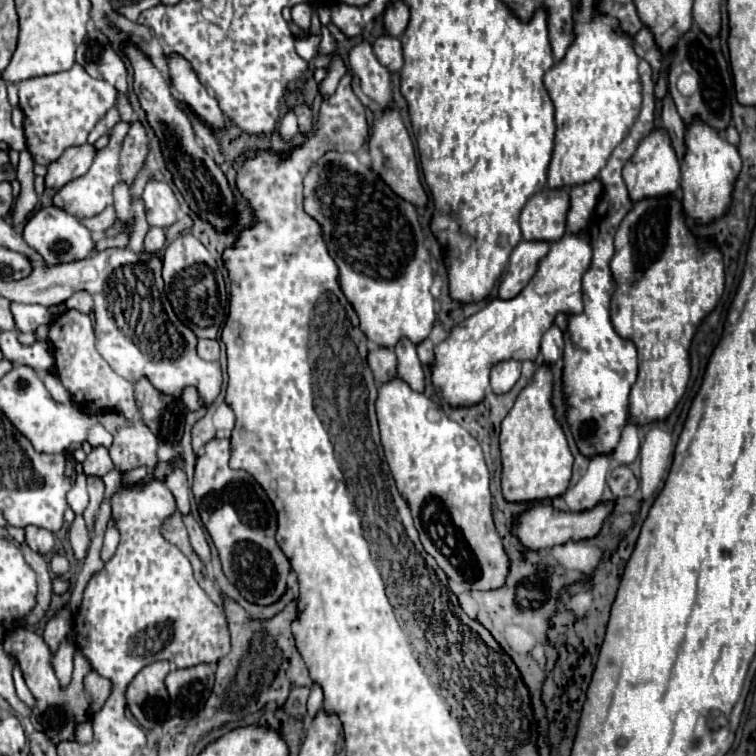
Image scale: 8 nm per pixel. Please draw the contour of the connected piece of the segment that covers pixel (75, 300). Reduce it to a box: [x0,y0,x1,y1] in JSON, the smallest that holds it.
[66,292,92,314]

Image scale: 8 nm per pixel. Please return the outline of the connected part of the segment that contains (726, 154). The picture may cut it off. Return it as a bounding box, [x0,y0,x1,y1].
[680,118,742,222]

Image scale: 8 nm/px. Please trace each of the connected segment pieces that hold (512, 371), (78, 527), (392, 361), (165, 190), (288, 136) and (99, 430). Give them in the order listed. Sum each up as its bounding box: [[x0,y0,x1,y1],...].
[[490,360,522,394],[70,516,90,560],[368,348,396,382],[142,180,178,228],[278,112,298,142],[88,424,112,448]]

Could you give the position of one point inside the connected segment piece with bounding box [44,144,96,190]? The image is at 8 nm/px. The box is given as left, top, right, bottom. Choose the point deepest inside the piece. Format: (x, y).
(74, 162)

